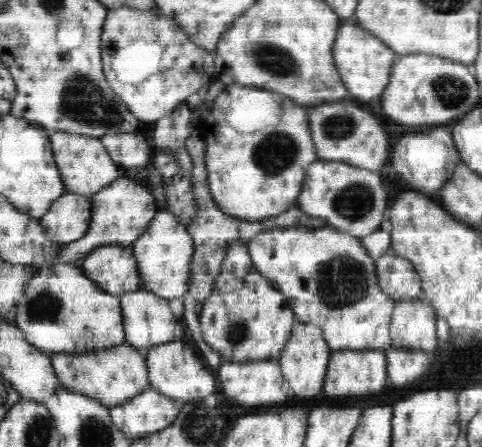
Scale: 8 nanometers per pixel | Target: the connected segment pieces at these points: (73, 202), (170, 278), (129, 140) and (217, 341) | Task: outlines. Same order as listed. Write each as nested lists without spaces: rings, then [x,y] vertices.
[[[66,191],[39,220],[45,235],[63,246],[85,235],[92,212],[92,197]]]
[[[159,210],[144,234],[132,244],[141,275],[141,288],[165,298],[182,298],[189,290],[189,272],[194,243],[184,223],[174,213]]]
[[[143,132],[111,133],[99,139],[120,168],[142,168],[138,172],[143,173],[152,163],[154,150]]]
[[[244,240],[232,241],[223,260],[222,270],[214,282],[214,290],[203,305],[199,319],[202,339],[215,352],[219,352],[222,360],[278,360],[280,352],[288,343],[296,318],[292,306],[277,287],[262,276],[253,265],[249,255],[249,247]]]

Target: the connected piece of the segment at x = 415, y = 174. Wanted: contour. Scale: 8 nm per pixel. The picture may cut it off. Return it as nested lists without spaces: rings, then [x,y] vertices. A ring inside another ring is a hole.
[[[449,125],[438,126],[432,132],[418,132],[400,138],[394,144],[390,155],[390,164],[410,186],[416,186],[420,192],[438,192],[452,180],[454,169],[461,162],[456,144],[450,133]]]

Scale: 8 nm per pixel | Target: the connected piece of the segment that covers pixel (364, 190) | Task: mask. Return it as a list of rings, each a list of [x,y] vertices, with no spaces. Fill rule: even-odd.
[[[316,160],[308,168],[295,204],[308,216],[321,217],[328,226],[360,239],[380,227],[382,214],[388,207],[388,194],[382,188],[380,174],[374,171],[346,162]]]

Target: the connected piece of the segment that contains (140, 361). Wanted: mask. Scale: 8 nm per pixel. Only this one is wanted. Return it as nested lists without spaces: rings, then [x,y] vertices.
[[[128,344],[118,345],[110,349],[93,350],[76,353],[60,353],[52,358],[54,373],[62,386],[70,392],[82,393],[98,402],[113,407],[138,396],[150,385],[148,367],[146,367],[145,351]]]

